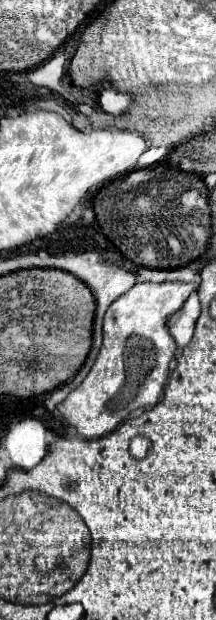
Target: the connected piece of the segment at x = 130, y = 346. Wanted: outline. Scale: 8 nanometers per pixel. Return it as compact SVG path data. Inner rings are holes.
M194 282L136 284L108 308L104 316L104 342L92 370L58 406L58 412L80 436L102 438L114 432L130 412L160 402L168 382L170 362L176 356L176 342L166 322L196 288L198 284Z

